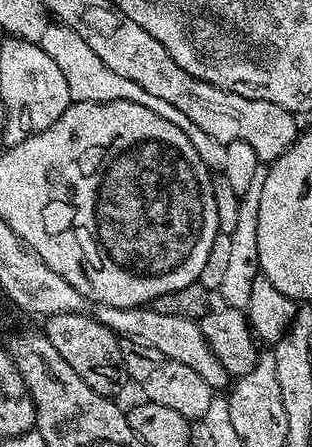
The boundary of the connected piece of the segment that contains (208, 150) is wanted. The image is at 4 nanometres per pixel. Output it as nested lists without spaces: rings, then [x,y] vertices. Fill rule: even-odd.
[[[51,21],[44,29],[44,37],[40,46],[44,49],[44,53],[48,53],[48,57],[52,57],[52,61],[56,61],[60,73],[64,73],[64,81],[68,81],[68,93],[73,102],[132,101],[136,105],[144,105],[148,109],[152,109],[152,113],[160,113],[160,117],[164,117],[164,121],[172,121],[172,125],[176,125],[176,129],[180,129],[188,137],[188,141],[192,141],[196,153],[200,153],[200,161],[204,161],[206,168],[214,173],[222,172],[228,154],[226,144],[216,141],[216,137],[210,136],[209,133],[204,133],[204,129],[195,125],[182,110],[176,109],[176,105],[171,105],[169,101],[163,101],[161,97],[148,93],[148,89],[144,89],[144,85],[140,85],[136,81],[128,81],[128,77],[120,77],[120,73],[112,73],[112,69],[108,69],[108,65],[104,65],[104,61],[100,61],[100,57],[96,57],[96,53],[92,53],[92,49],[88,49],[88,45],[84,42],[84,37],[80,37],[80,33],[68,29],[60,22]]]

